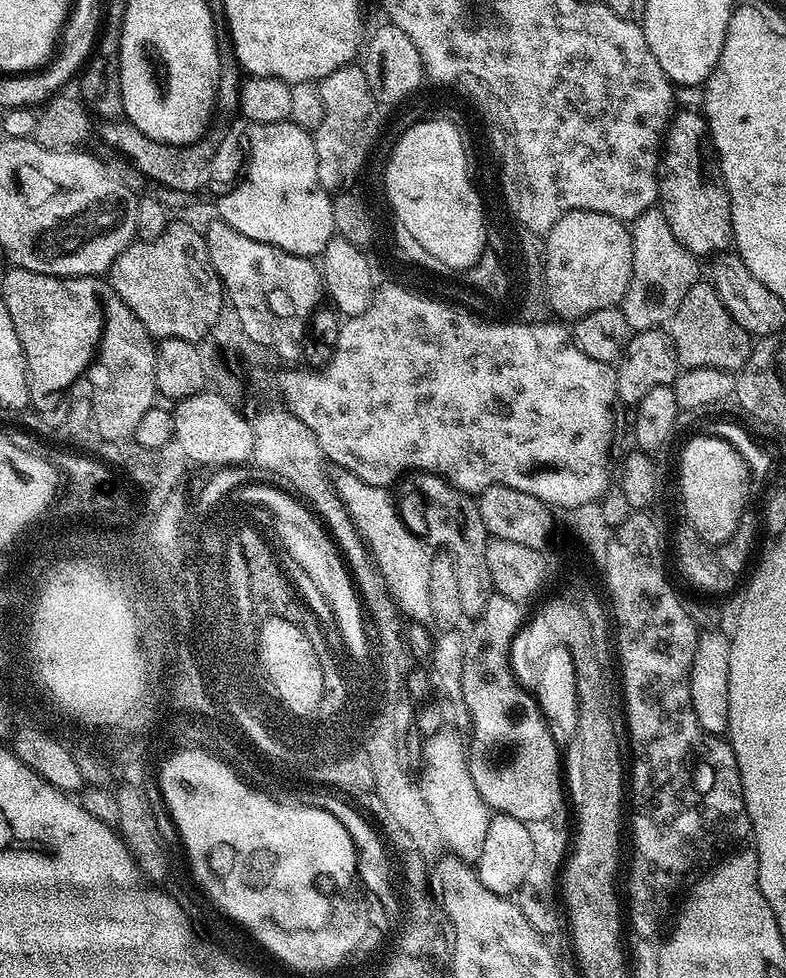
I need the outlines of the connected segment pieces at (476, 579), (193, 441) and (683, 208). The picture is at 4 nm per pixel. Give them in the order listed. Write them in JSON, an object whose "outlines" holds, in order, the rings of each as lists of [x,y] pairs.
{"outlines":[[[[417,471],[412,478],[412,484],[416,487],[421,502],[424,503],[424,528],[428,531],[428,538],[426,534],[427,543],[432,546],[444,544],[445,549],[443,548],[443,551],[448,559],[452,561],[454,575],[458,580],[458,591],[462,606],[465,610],[472,611],[473,608],[473,613],[479,614],[486,606],[486,602],[494,594],[490,569],[486,566],[486,546],[490,537],[486,526],[482,522],[480,505],[469,493],[462,491],[461,488],[455,488],[449,480],[444,480],[432,472]]],[[[205,390],[179,401],[172,412],[172,421],[175,443],[180,443],[181,450],[196,464],[213,464],[216,468],[224,468],[227,464],[241,466],[252,446],[251,426],[240,421],[222,397],[216,399],[215,390]]],[[[677,111],[662,144],[658,206],[666,214],[674,238],[697,258],[727,253],[733,243],[728,190],[719,179],[711,180],[704,173],[704,140],[706,144],[708,135],[708,122],[699,111]]]]}

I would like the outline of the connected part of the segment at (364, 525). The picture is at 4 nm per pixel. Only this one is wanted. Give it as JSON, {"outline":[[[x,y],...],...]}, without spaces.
{"outline":[[[332,464],[328,476],[334,484],[349,518],[359,521],[361,531],[370,540],[379,557],[381,570],[387,576],[388,584],[392,585],[396,599],[391,602],[403,615],[413,616],[413,621],[431,621],[430,592],[428,591],[430,566],[432,559],[423,555],[422,544],[411,539],[413,529],[404,525],[396,504],[392,501],[391,491],[388,488],[370,486],[370,482],[362,482],[358,474],[346,470],[342,466]]]}

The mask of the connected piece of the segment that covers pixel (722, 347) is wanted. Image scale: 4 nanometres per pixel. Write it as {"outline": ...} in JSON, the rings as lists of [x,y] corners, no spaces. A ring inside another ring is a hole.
{"outline":[[[698,282],[690,286],[686,298],[682,298],[682,306],[678,306],[670,322],[671,328],[672,349],[679,367],[684,370],[713,368],[736,374],[746,366],[752,353],[753,337],[746,330],[742,330],[742,326],[738,326],[711,282]]]}

